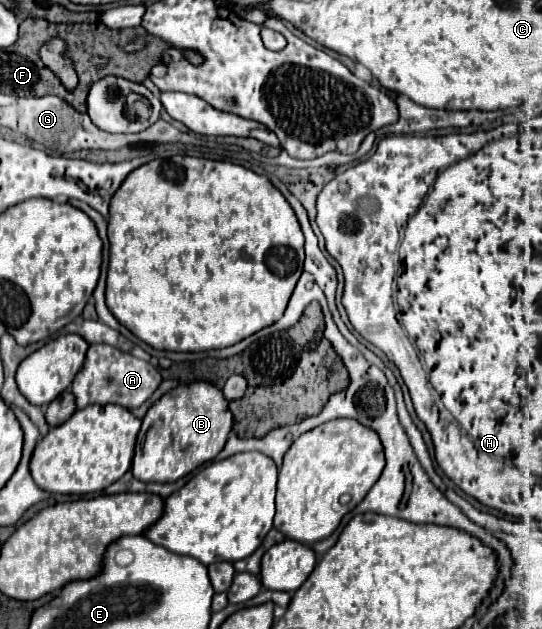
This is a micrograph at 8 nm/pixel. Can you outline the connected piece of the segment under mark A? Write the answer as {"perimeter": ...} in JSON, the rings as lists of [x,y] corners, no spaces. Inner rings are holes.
{"perimeter":[[[91,344],[85,356],[85,366],[73,380],[73,394],[77,400],[77,408],[85,408],[87,404],[119,404],[125,406],[127,410],[135,410],[155,392],[159,382],[161,374],[149,362],[139,360],[133,354],[113,348],[109,344]],[[105,390],[107,390],[107,402],[105,402]]]}

